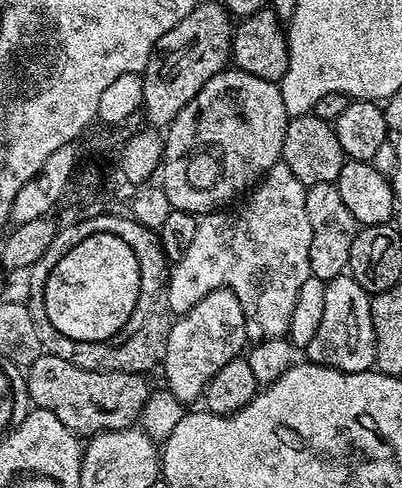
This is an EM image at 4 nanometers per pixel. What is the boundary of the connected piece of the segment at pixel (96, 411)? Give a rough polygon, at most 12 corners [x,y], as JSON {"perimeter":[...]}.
{"perimeter":[[42,354],[30,401],[81,438],[132,428],[151,395],[133,372]]}

